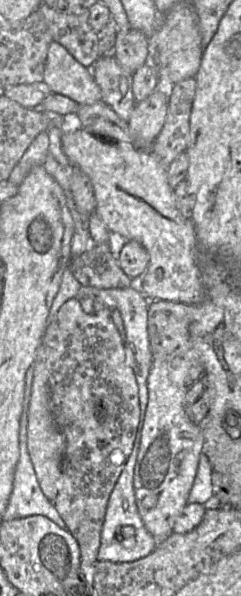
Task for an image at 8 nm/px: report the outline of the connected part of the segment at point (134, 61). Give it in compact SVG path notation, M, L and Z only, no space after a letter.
M137 29L117 31L115 58L129 73L133 73L150 61L150 44L148 37Z

